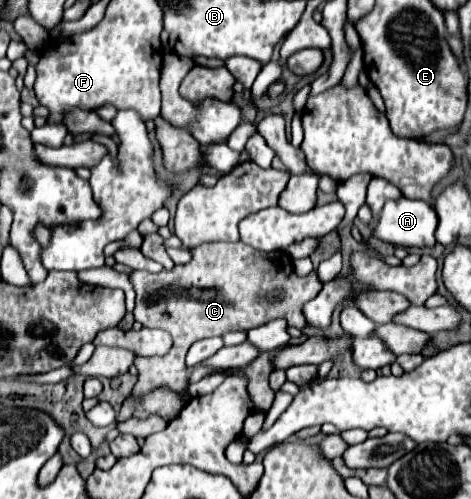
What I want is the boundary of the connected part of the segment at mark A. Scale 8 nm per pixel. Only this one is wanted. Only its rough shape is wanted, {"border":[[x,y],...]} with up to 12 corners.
{"border":[[386,200],[370,230],[386,244],[432,248],[436,212]]}

